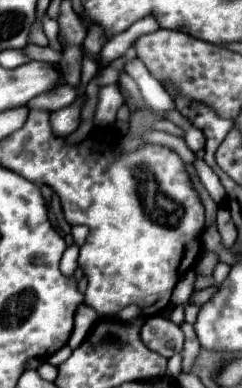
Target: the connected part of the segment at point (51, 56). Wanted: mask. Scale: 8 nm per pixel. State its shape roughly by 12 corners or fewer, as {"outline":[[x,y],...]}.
{"outline":[[28,45],[26,53],[44,63],[58,65],[62,49]]}

